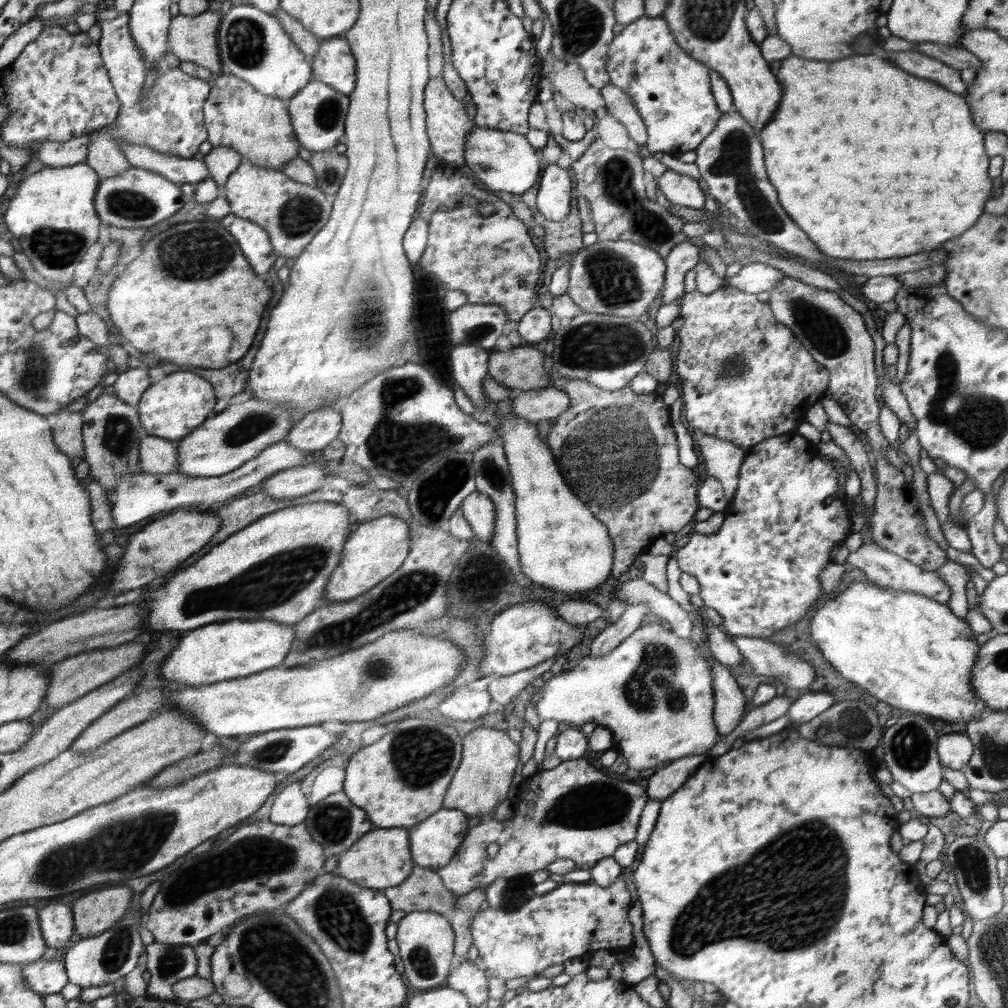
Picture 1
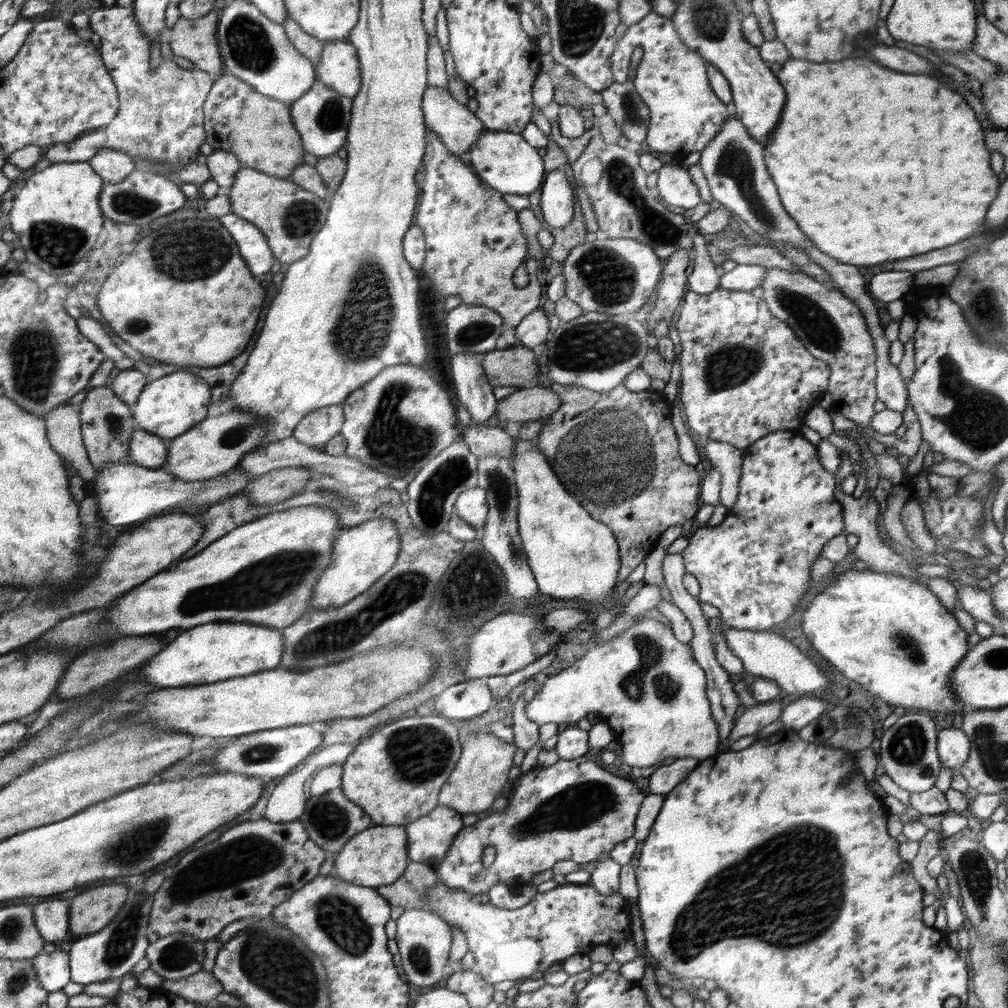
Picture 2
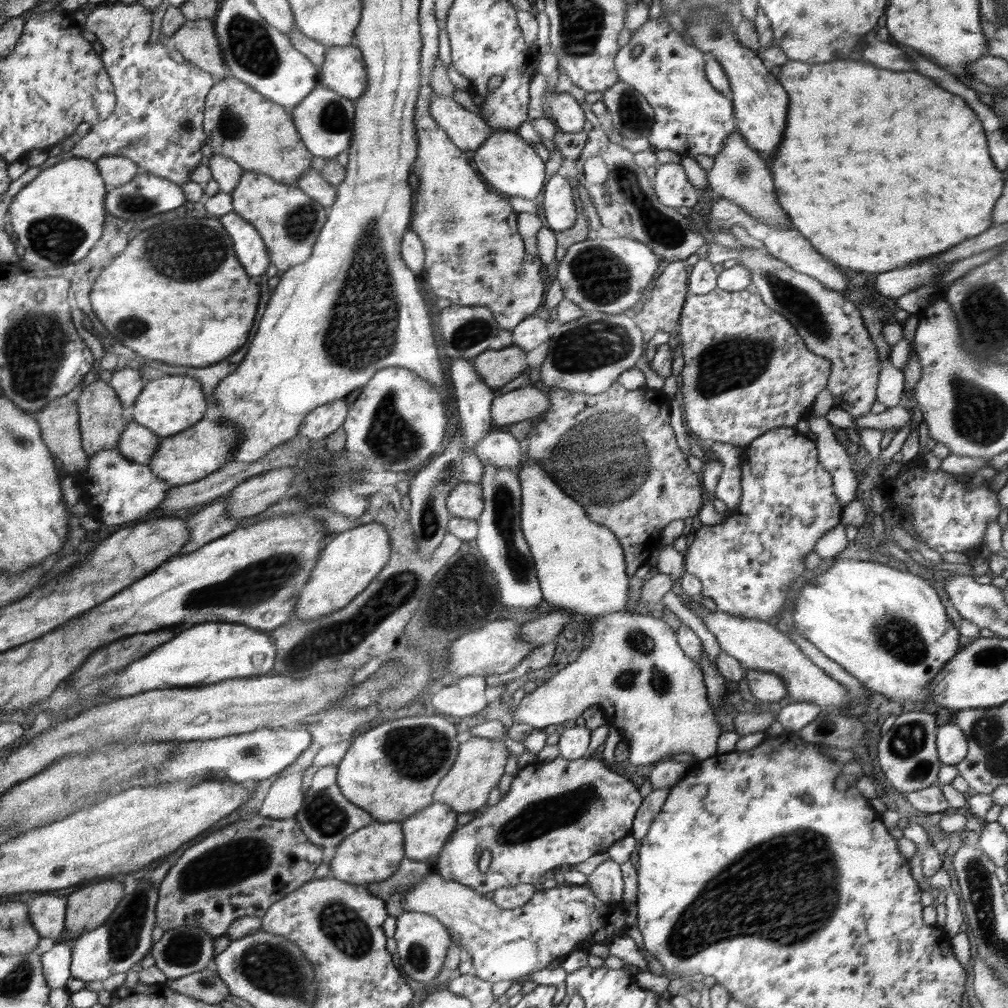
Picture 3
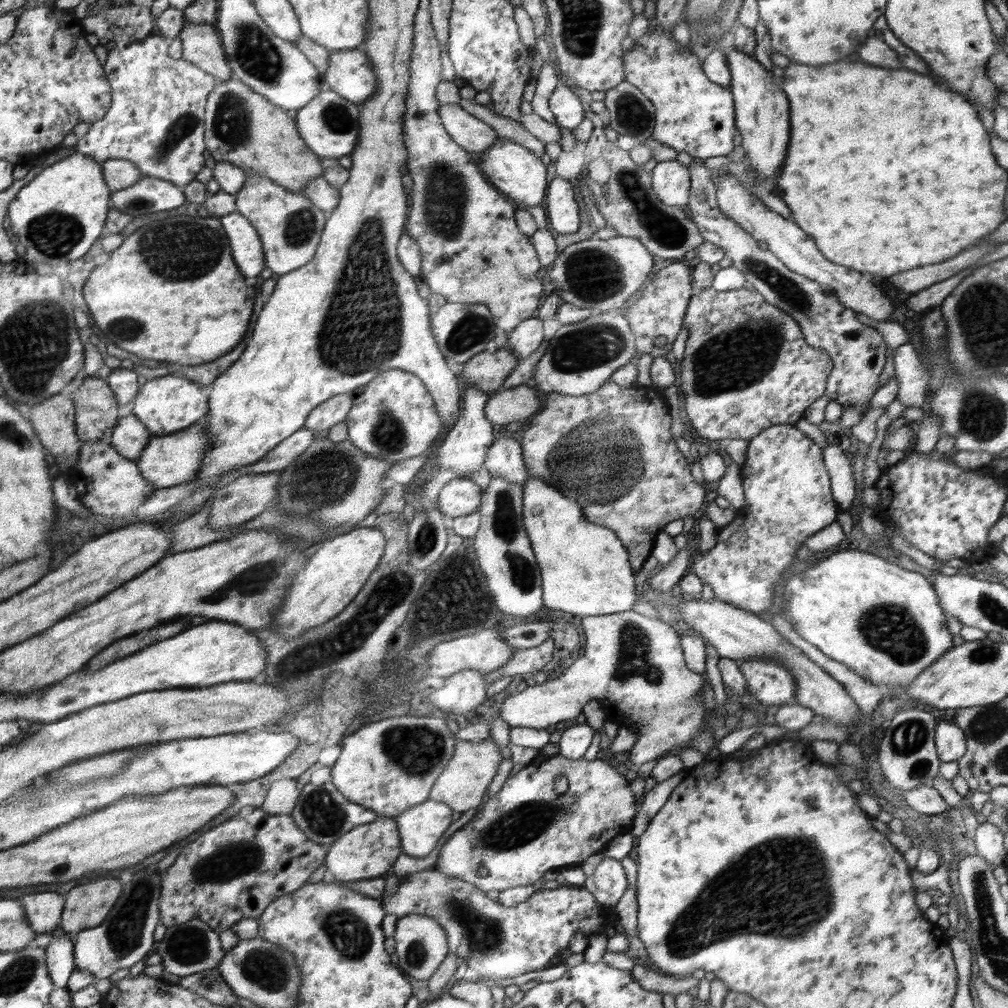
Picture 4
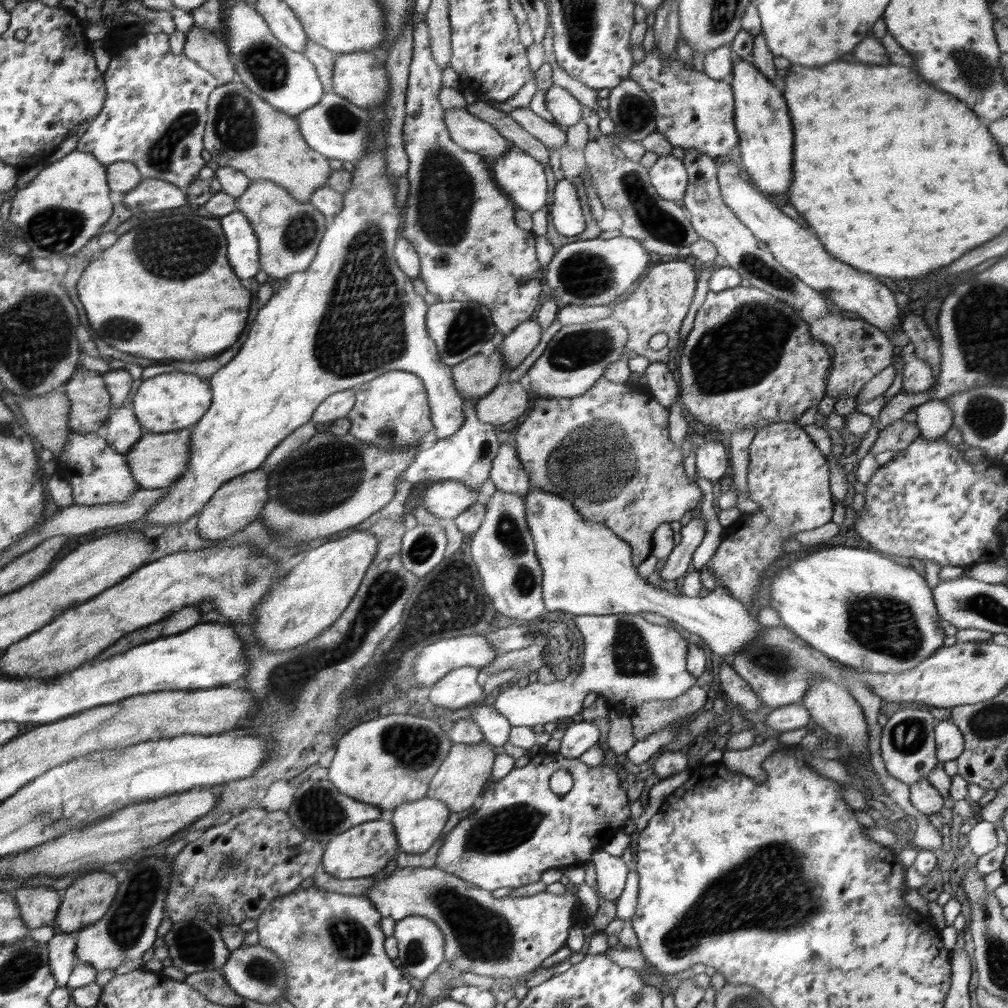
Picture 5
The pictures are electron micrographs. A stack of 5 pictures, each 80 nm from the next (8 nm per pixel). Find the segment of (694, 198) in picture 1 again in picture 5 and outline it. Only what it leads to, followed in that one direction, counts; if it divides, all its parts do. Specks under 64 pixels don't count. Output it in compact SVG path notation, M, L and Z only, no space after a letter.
M672 153L658 157L649 169L649 179L661 198L674 202L685 198L686 184L690 183L689 178L686 178L685 164L676 160Z

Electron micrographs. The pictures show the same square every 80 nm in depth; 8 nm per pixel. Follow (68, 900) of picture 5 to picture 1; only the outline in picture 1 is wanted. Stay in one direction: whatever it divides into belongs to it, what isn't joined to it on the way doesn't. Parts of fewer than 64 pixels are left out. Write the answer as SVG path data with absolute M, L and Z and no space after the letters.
M112 886L88 893L74 901L78 934L83 937L101 935L125 915L132 890L128 886Z

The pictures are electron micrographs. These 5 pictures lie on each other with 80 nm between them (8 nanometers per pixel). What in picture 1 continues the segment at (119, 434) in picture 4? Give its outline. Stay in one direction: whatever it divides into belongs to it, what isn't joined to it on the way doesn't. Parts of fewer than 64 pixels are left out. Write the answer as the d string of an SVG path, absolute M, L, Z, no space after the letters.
M146 435L142 437L139 470L146 474L168 474L179 472L179 455L177 445L168 439Z

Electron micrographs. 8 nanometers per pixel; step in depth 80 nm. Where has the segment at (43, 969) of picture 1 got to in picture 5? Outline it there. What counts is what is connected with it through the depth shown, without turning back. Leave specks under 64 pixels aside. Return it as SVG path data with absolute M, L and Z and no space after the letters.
M57 933L47 942L49 965L58 987L66 987L68 976L76 965L76 933Z

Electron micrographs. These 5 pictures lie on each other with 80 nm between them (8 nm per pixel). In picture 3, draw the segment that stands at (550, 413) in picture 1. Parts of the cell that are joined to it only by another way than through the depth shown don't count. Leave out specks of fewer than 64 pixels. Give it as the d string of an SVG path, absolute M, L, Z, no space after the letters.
M520 388L504 395L496 395L491 412L496 426L505 427L544 414L550 405L548 395L538 388Z

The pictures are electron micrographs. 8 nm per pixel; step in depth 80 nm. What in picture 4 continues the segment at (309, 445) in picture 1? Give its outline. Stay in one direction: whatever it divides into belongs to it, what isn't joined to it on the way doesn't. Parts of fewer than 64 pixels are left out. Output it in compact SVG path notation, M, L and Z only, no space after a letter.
M346 392L326 400L309 415L305 427L312 432L320 432L320 430L330 430L332 426L344 421L351 409L356 393Z

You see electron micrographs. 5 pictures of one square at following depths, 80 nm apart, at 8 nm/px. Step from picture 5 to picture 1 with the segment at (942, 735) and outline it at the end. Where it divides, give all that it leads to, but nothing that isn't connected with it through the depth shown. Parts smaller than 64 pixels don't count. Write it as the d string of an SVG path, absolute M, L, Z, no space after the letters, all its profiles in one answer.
M948 733L938 738L937 754L943 767L961 770L973 754L973 745L966 733Z

